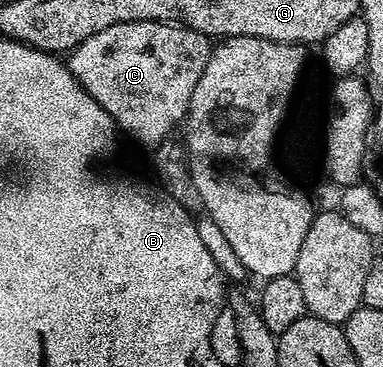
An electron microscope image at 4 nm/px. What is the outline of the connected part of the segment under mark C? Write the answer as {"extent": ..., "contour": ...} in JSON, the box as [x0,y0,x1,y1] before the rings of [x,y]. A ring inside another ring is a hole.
{"extent":[66,20,214,146],"contour":[[[166,20],[118,22],[90,34],[67,53],[66,63],[86,94],[110,114],[125,137],[155,146],[188,115],[190,98],[214,44],[198,30]]]}

